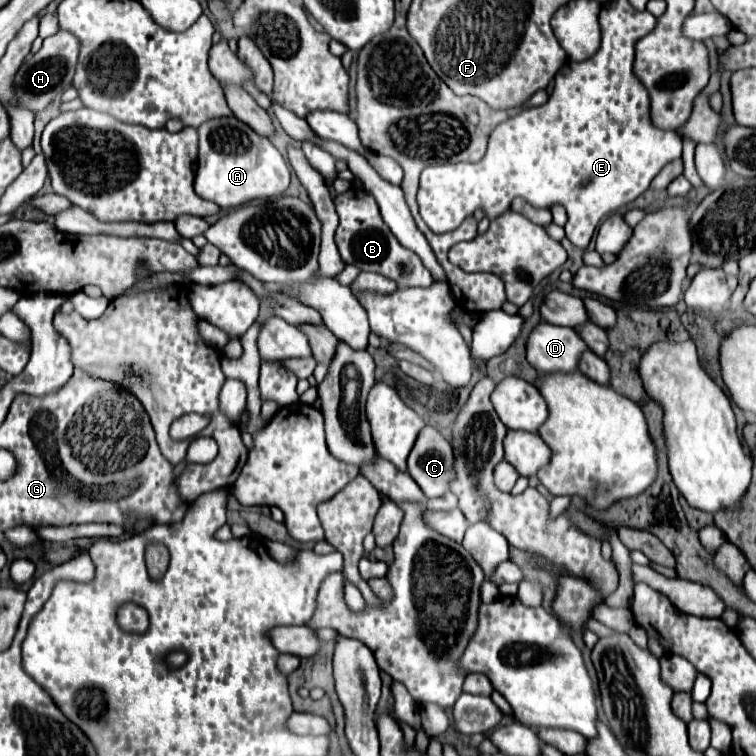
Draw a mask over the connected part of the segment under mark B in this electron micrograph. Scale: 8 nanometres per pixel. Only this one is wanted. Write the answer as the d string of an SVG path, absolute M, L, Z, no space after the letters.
M349 188L345 194L337 194L335 208L339 214L339 226L335 232L335 244L345 264L355 264L365 272L385 274L387 278L397 280L399 288L405 286L429 286L433 282L429 270L421 264L417 254L403 248L393 232L385 226L379 214L375 198L363 188Z

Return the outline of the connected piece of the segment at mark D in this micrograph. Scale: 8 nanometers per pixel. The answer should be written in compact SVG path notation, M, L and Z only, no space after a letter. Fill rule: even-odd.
M541 322L527 340L527 360L539 374L577 372L587 344L573 328Z

